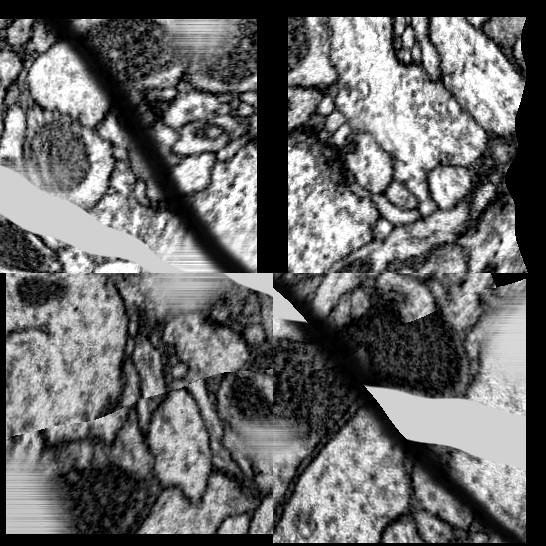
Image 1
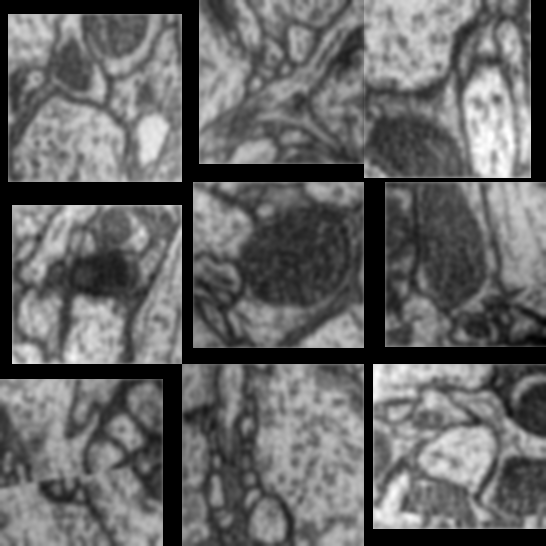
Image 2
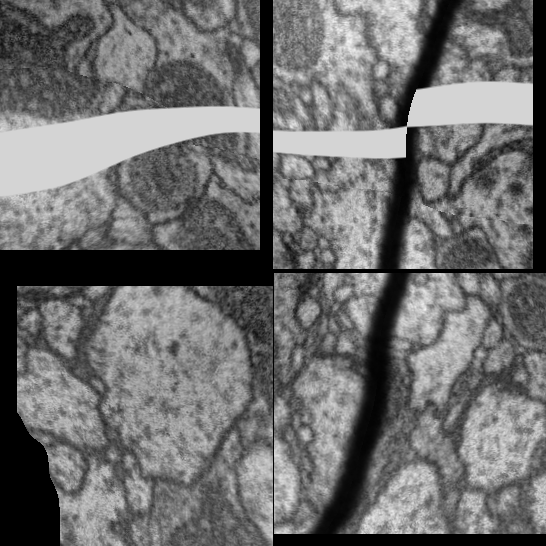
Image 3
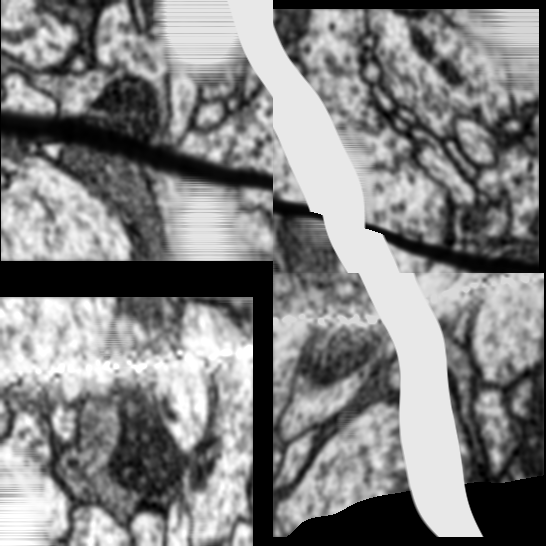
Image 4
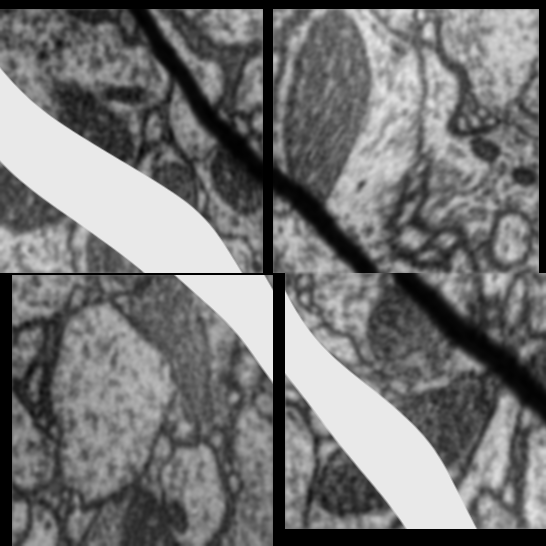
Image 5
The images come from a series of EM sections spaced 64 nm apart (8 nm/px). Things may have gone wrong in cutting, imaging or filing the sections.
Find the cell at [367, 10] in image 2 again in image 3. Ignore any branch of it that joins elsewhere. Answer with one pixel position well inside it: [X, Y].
[177, 378]

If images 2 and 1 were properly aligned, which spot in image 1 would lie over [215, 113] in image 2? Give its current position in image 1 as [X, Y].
[341, 254]

